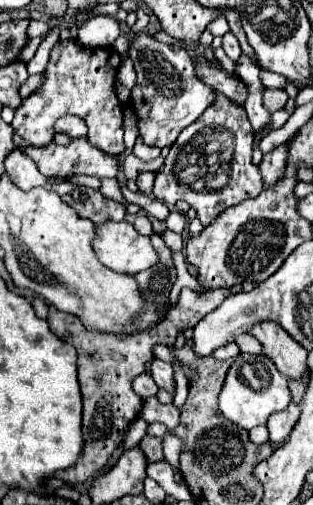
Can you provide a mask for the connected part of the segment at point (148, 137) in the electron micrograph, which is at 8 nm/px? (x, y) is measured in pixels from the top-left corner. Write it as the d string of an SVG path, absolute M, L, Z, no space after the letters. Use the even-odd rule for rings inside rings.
M137 33L129 45L129 57L135 63L135 71L137 71L137 83L131 89L131 109L137 115L137 127L139 127L139 137L145 141L145 145L149 147L159 147L163 149L165 145L173 145L175 139L179 137L179 133L191 125L193 121L197 121L201 117L201 113L211 105L215 93L211 87L205 87L193 73L193 63L191 57L187 55L187 51L179 45L167 45L157 41L155 37L151 37L149 33Z

